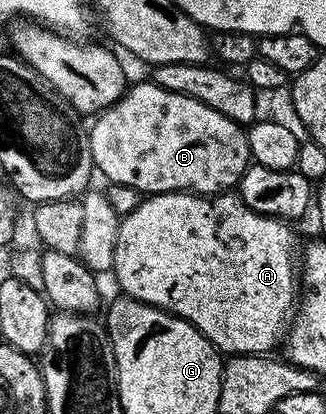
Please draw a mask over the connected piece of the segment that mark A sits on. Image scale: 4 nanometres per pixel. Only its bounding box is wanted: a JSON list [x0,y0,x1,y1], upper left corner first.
[113,192,297,355]

